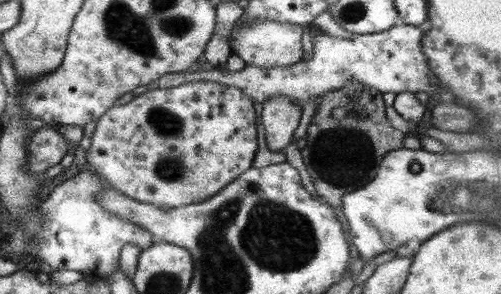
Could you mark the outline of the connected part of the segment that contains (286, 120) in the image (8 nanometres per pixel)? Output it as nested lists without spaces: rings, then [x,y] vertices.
[[[279,95],[272,99],[266,100],[261,104],[259,109],[259,120],[265,128],[266,144],[272,151],[282,151],[285,146],[290,145],[293,140],[293,133],[301,118],[302,107],[292,103],[290,98],[285,95]]]

